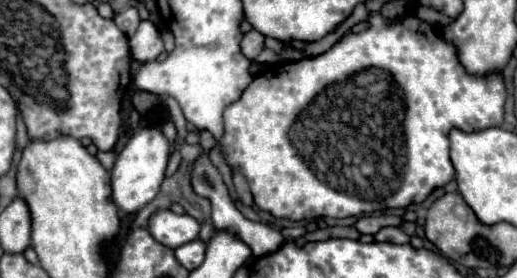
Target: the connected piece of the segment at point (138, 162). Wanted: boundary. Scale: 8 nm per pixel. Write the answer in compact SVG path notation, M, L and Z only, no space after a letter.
M147 127L135 133L127 141L123 151L117 155L115 167L111 169L111 201L117 205L117 209L123 213L137 213L147 203L151 203L159 193L167 161L169 161L169 143L163 137L161 129Z

